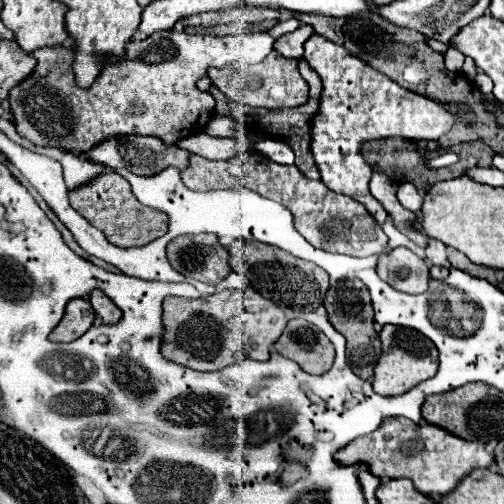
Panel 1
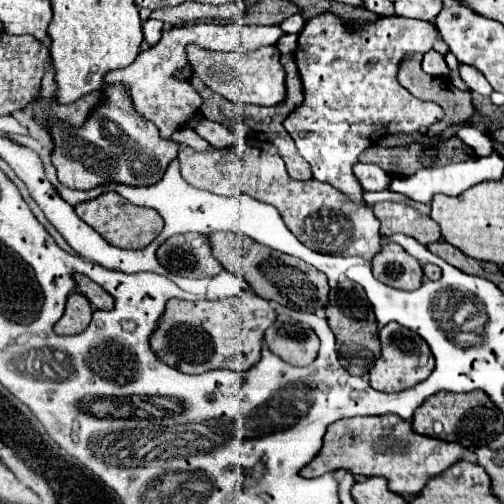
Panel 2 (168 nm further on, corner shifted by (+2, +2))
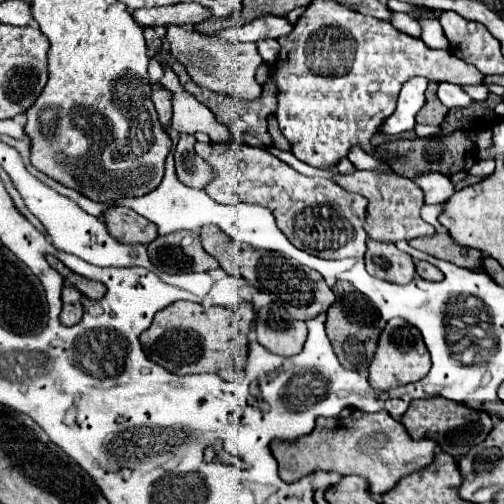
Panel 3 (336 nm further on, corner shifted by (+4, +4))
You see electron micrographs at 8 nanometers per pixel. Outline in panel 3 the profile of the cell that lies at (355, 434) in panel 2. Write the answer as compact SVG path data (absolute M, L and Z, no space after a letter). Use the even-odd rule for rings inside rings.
M343 410L335 418L317 418L311 434L295 442L271 442L271 452L279 462L279 478L295 482L317 470L337 472L341 476L363 476L369 484L373 500L379 502L381 494L391 490L403 476L425 468L435 456L437 444L433 440L413 440L401 422L395 422L385 410L367 414L361 410Z

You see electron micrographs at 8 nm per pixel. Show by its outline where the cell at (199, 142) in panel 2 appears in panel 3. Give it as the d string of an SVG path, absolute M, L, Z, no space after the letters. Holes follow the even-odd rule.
M181 134L179 144L175 148L175 168L177 176L185 186L191 188L205 188L213 178L215 172L194 150L195 136Z

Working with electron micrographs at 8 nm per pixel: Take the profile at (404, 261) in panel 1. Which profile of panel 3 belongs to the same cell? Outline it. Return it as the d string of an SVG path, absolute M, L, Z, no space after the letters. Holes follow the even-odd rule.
M367 240L367 254L365 254L367 272L371 276L377 276L387 282L395 284L407 284L415 278L415 264L413 258L405 252L401 252L391 242L377 242Z

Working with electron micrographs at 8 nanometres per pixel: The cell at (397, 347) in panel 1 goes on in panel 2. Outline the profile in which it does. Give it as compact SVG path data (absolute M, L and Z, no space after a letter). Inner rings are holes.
M389 322L387 326L381 328L379 338L381 338L381 346L383 346L381 358L369 370L371 386L375 390L379 390L379 392L401 392L405 388L419 384L421 380L429 378L429 374L433 372L433 366L435 366L435 358L427 346L427 342L419 334L399 326L395 322Z

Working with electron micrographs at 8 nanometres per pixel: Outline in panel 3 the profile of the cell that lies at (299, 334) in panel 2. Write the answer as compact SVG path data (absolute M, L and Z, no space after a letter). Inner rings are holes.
M279 304L259 308L255 314L255 332L259 342L273 354L293 356L303 350L307 338L305 322L293 320Z

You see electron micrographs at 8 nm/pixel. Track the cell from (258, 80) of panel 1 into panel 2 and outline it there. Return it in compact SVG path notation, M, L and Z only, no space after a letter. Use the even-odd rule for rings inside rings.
M187 46L187 58L193 74L199 76L213 92L231 102L257 104L257 102L283 102L287 96L285 70L281 66L281 54L275 46L263 46L253 52L209 52L199 46Z

